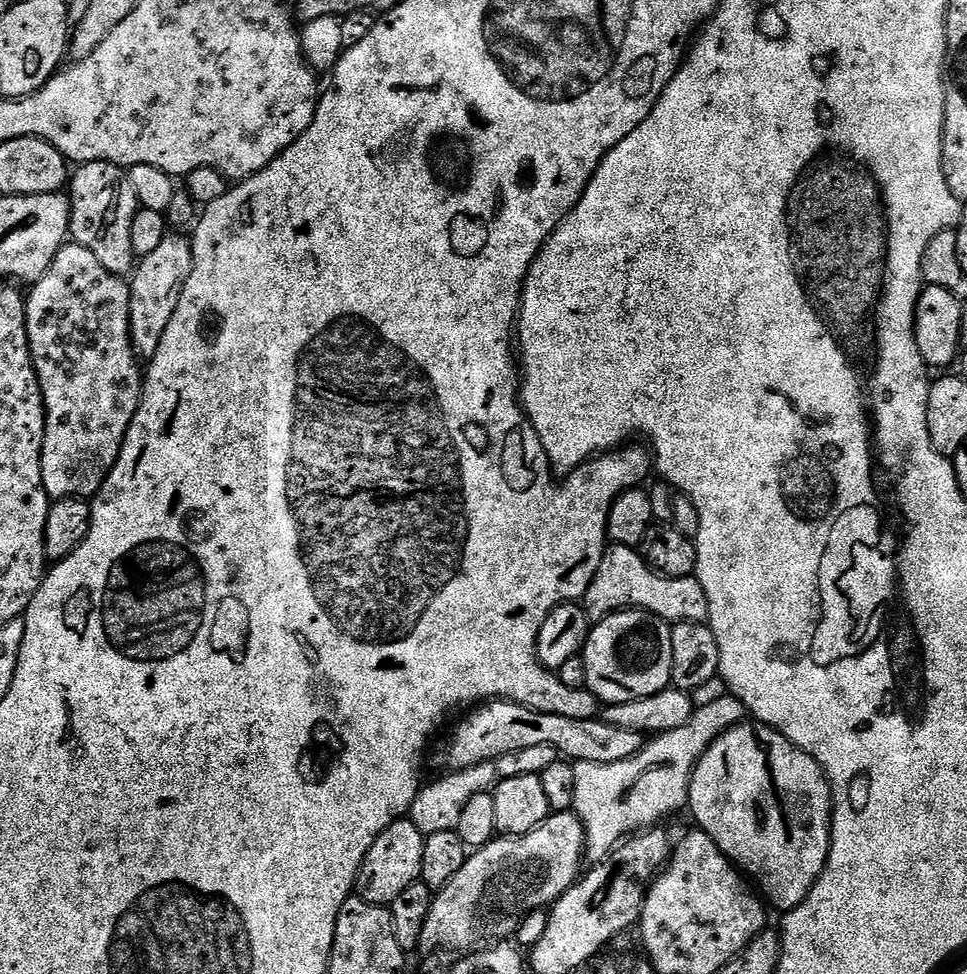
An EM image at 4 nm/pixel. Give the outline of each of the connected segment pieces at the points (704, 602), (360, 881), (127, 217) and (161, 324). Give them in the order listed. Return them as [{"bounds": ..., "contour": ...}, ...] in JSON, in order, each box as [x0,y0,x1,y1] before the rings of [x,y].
[{"bounds":[582,544,708,624],"contour":[[[621,544],[609,547],[605,551],[602,566],[598,566],[598,574],[594,574],[594,582],[590,582],[586,590],[582,607],[592,622],[605,620],[615,612],[625,610],[649,612],[652,616],[672,624],[702,624],[708,618],[708,599],[695,576],[659,576],[644,561],[643,555],[637,549]]]},{"bounds":[355,818,425,906],"contour":[[[410,818],[396,820],[389,828],[382,830],[382,834],[374,842],[374,846],[370,846],[362,862],[356,879],[355,895],[371,904],[391,906],[394,898],[398,898],[398,894],[402,894],[406,886],[420,880],[425,839],[425,836],[418,830],[418,826],[414,826]]]},{"bounds":[70,162,138,277],"contour":[[[110,162],[79,165],[70,176],[70,199],[71,239],[86,246],[86,250],[90,250],[90,254],[94,254],[94,258],[98,258],[98,262],[110,270],[110,274],[127,277],[138,260],[134,254],[134,242],[130,239],[130,226],[138,205],[127,171]]]},{"bounds":[130,234,193,358],"contour":[[[169,234],[166,238],[162,238],[161,244],[151,254],[139,257],[130,276],[132,290],[130,334],[137,356],[141,358],[155,356],[158,342],[162,342],[162,334],[166,334],[166,326],[170,326],[170,318],[174,318],[174,310],[178,310],[178,302],[182,298],[186,278],[190,278],[190,270],[193,266],[192,242],[184,234]]]}]

